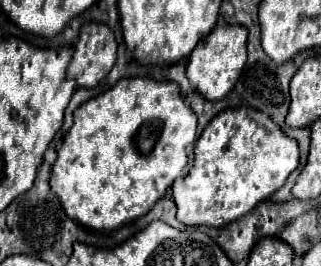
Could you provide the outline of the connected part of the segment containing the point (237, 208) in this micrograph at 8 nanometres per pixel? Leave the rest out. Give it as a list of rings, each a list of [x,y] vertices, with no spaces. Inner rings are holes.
[[[225,109],[215,115],[195,145],[195,163],[191,171],[177,179],[171,187],[173,201],[177,205],[177,221],[185,225],[209,225],[223,227],[243,215],[247,215],[257,203],[265,201],[271,193],[281,189],[299,165],[299,147],[297,141],[287,137],[269,115],[255,109]]]

